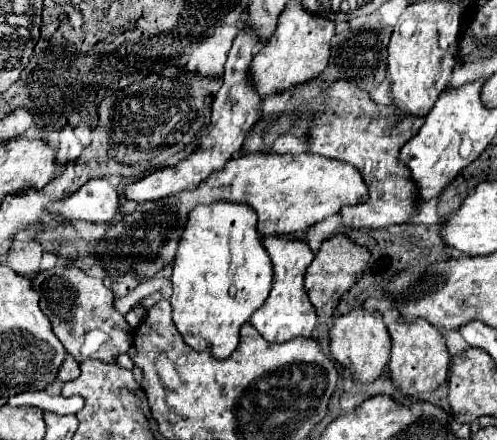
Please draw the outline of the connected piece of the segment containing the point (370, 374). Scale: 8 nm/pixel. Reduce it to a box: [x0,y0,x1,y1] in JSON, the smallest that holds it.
[330,306,390,382]

